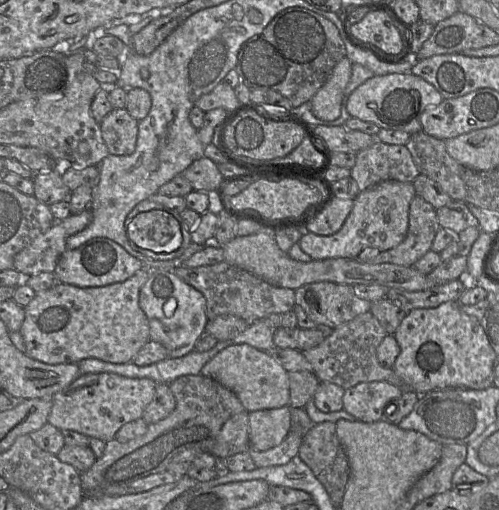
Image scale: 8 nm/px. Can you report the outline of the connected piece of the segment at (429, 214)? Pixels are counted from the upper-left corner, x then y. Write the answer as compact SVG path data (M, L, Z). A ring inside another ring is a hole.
M416 195L410 203L409 225L405 239L387 251L362 252L354 259L361 263L393 263L402 266L414 266L422 256L431 250L440 228L436 209Z

